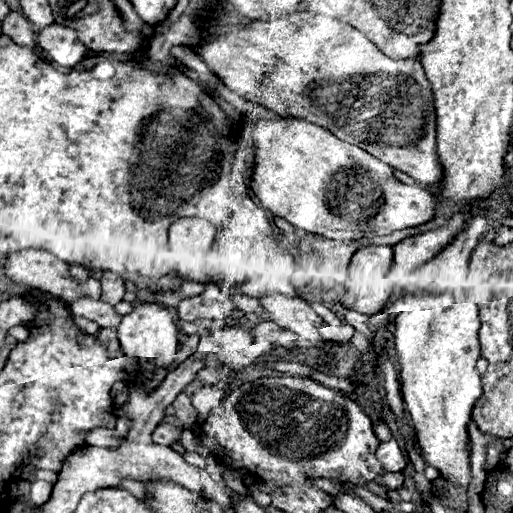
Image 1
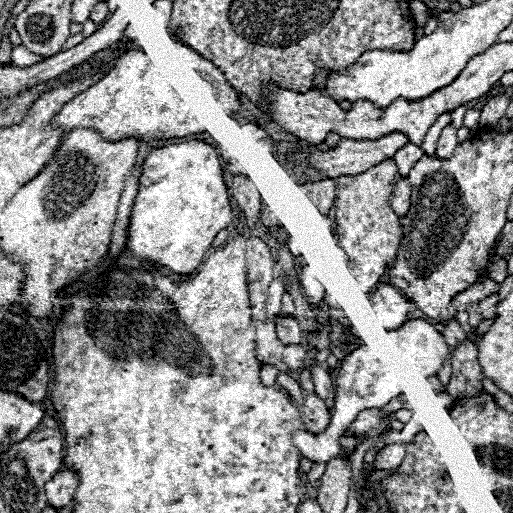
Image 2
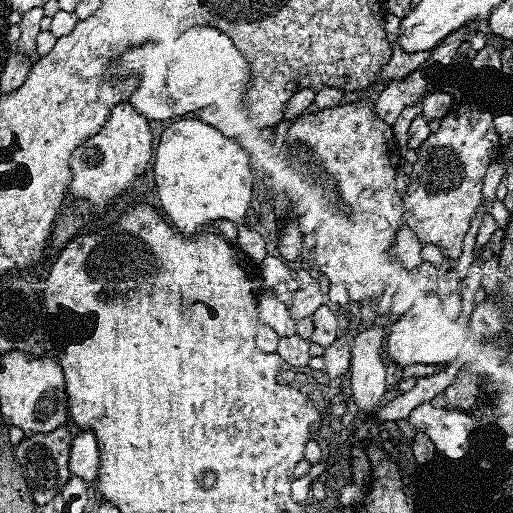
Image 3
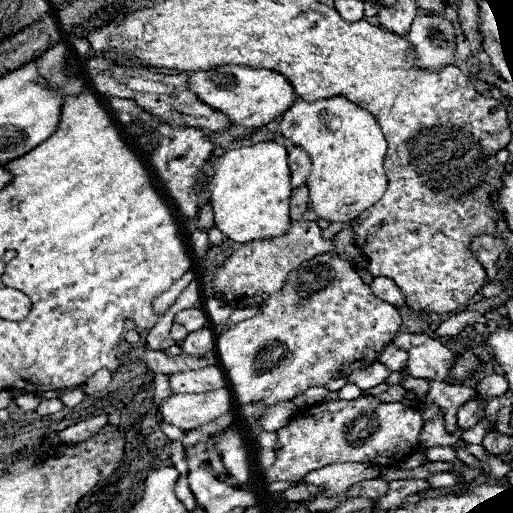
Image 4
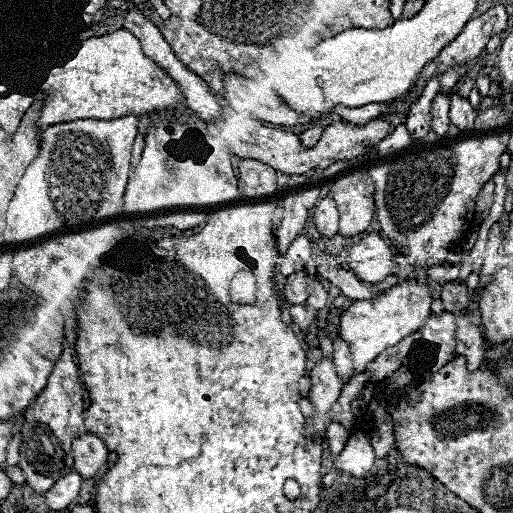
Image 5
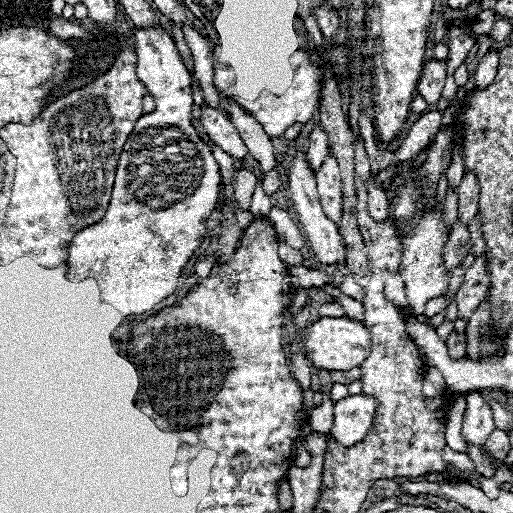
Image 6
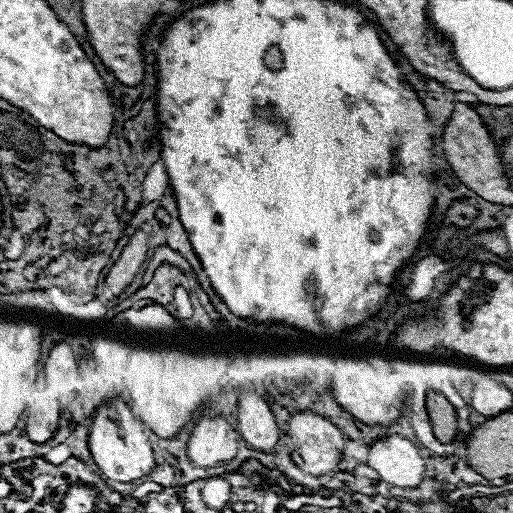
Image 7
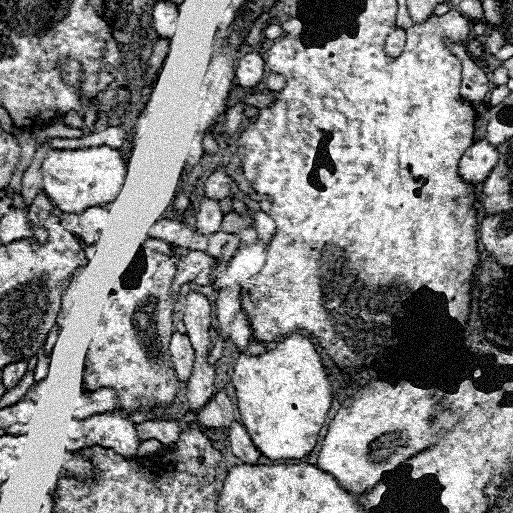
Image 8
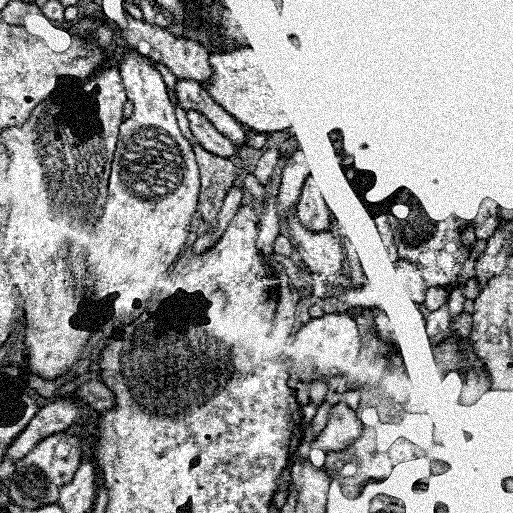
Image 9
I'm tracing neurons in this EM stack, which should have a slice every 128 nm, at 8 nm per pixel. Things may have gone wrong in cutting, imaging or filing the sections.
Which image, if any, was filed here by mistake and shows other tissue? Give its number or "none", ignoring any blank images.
7

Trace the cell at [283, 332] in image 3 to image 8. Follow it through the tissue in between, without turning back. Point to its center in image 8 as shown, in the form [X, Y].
[244, 265]

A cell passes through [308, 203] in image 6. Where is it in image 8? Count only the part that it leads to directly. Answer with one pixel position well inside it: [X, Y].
[95, 221]

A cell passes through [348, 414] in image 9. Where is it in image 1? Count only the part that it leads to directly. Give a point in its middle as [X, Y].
[93, 309]

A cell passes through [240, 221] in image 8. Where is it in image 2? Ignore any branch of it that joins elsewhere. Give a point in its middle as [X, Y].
[295, 355]

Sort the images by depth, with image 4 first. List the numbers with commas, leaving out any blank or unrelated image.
4, 3, 8, 2, 5, 1, 9, 6

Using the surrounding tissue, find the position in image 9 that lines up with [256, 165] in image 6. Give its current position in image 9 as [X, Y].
[236, 168]

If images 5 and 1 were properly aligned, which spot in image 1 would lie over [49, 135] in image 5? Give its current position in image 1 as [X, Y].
[420, 90]

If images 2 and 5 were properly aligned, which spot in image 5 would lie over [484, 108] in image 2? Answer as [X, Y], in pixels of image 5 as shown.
[471, 83]

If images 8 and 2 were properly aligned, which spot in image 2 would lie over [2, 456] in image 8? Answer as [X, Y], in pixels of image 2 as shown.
[439, 65]

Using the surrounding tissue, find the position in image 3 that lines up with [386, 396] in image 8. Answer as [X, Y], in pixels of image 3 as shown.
[102, 211]

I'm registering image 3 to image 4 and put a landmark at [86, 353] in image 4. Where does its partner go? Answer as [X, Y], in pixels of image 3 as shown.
[276, 434]

